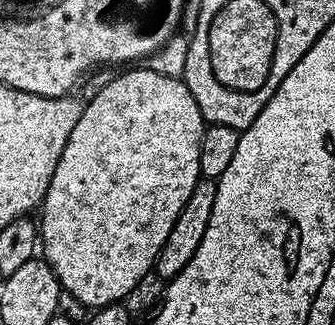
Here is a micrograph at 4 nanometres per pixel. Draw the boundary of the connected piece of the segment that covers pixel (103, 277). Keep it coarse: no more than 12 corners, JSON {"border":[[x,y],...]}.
{"border":[[113,76],[44,192],[43,260],[91,307],[153,272],[201,180],[179,77]]}

